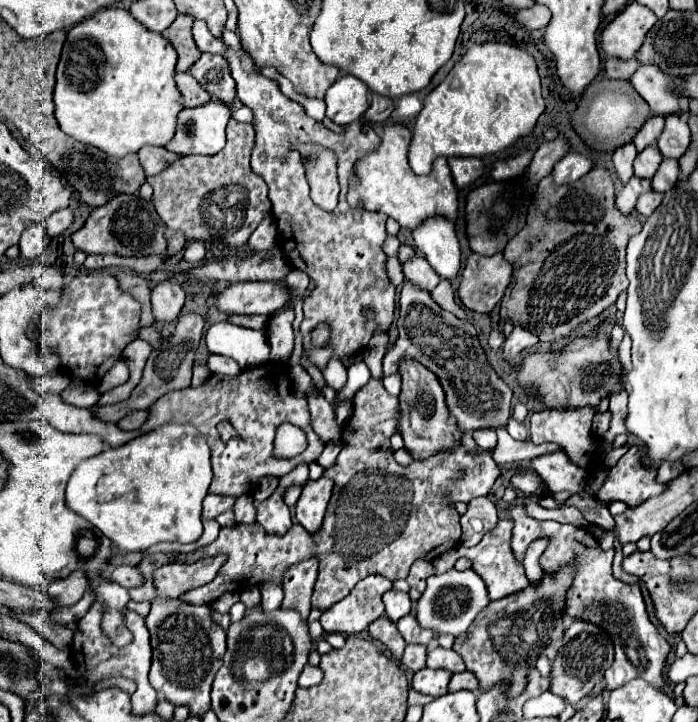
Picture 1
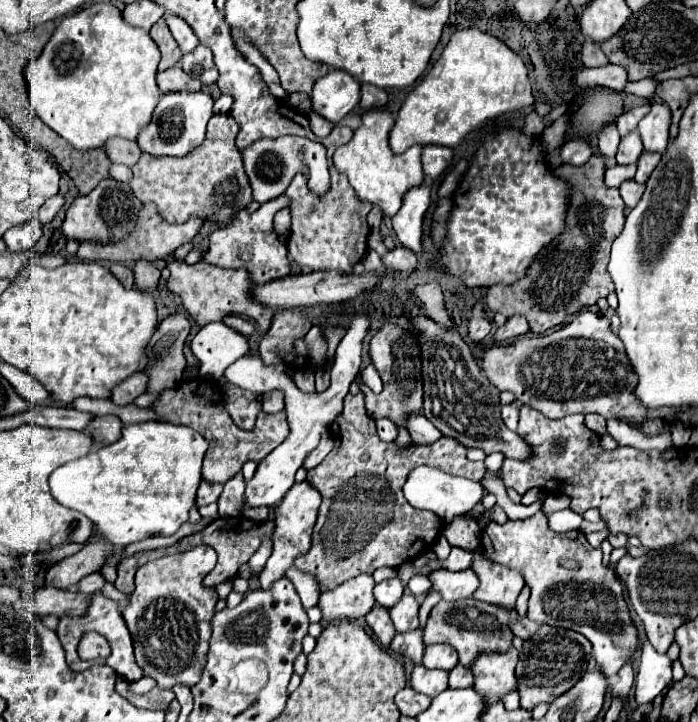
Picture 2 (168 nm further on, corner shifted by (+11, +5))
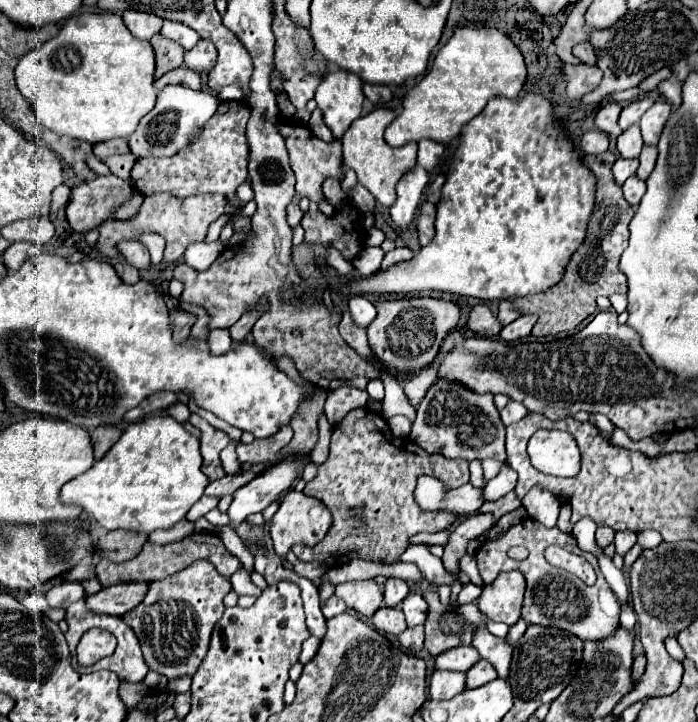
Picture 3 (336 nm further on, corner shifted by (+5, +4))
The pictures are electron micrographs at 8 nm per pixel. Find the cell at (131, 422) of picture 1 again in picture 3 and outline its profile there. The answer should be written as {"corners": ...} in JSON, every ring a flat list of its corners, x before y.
{"corners":[[97,427,91,431,91,443,95,447,95,459,99,461,107,449,121,437,121,431,117,427]]}

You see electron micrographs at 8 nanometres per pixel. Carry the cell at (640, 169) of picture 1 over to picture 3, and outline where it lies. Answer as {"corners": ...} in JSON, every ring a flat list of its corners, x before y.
{"corners":[[637,123,631,125,627,131,623,131,617,137,617,149,619,149,621,157,625,157,625,159,639,157,641,149,643,149,643,139,641,139,641,131,639,131]]}

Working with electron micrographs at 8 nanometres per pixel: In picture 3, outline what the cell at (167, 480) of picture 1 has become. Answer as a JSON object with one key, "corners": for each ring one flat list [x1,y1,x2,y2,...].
{"corners":[[151,415,127,425,119,441,89,471,67,481,61,499,81,505,105,527,151,533,179,523,197,503,209,483,201,471,199,439,193,437,171,415]]}

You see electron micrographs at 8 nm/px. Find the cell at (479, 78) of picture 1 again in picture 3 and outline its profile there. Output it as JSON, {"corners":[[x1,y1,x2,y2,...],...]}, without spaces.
{"corners":[[459,27,455,29,453,37,447,41,447,45,443,45,431,65,431,69,423,75,423,79,405,95,403,99,403,113,387,127,385,131,385,141,391,147,401,147,403,143,409,141,419,141,419,151,417,151,417,165,425,167,427,171,431,171,437,163,439,157,443,153,443,145,445,141,453,139,455,135,459,135,461,127,465,123,469,123,475,115,479,115,479,111,487,105,487,99,493,95,503,95,503,97,517,97,519,91,523,89,527,77,527,69,523,63,523,55,517,49,517,45,499,29,487,29,487,27]]}

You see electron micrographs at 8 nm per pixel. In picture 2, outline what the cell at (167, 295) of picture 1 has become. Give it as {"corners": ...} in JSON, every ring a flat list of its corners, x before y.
{"corners":[[137,262,133,272,135,272,135,288,137,290,141,290,141,292,157,292,161,272,159,272,159,268,155,264]]}

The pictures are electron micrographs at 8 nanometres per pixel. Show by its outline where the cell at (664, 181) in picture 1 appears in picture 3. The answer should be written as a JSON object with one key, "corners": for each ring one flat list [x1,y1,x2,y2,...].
{"corners":[[645,145,643,151,641,151,641,155,639,155,639,161,641,161,641,165,639,165,639,169,637,169,637,177,639,177,639,179,645,181,647,175,651,175,651,171,653,171,653,167,655,167,655,159,657,159,657,147]]}

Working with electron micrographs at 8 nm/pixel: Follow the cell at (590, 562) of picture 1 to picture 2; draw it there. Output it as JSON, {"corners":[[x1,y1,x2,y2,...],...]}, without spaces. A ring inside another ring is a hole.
{"corners":[[537,512,535,516,531,516,527,520,509,520,507,524,491,522,491,526,485,528,481,534,481,546,487,550,487,554,493,562,499,562,507,568,515,568,523,574,527,586,531,588,527,618,531,618,539,624,549,624,549,626,581,632,593,644,593,658,597,662,597,668,605,674,605,678,615,676,627,662,635,660,635,654,641,648,639,632,631,620,629,606,623,598,623,584,617,578,613,568,603,566,601,548,591,548,581,530,571,530,571,532,563,532,563,534,553,532,553,530,549,530,547,516,543,512],[561,560,575,560,579,564,579,568,575,568,575,570,565,568,561,564]]}

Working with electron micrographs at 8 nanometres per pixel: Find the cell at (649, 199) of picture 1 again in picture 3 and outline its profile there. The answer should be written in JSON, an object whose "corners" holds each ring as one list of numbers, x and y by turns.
{"corners":[[637,175,629,177,625,183,623,183,623,195,627,199,627,203,635,209,643,197,643,191,645,191,645,181,641,181]]}

